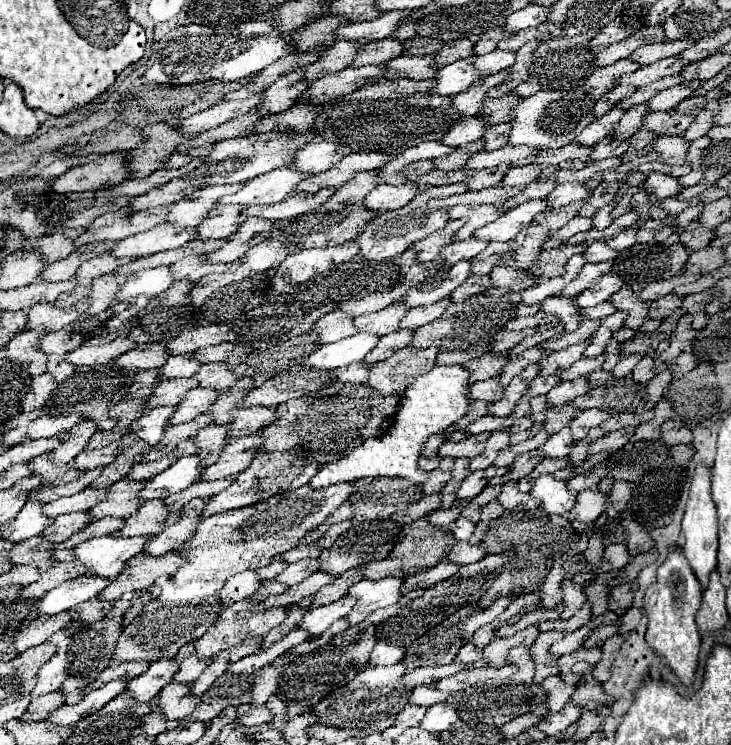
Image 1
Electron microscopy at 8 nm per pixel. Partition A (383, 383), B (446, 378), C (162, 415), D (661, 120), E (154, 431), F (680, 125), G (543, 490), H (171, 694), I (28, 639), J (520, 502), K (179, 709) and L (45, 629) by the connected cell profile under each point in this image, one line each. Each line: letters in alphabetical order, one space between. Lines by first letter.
A
B
C E
D F
G
H K
I L
J

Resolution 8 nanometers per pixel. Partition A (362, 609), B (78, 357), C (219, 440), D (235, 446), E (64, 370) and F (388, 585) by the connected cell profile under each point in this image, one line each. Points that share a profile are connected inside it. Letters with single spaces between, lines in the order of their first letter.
A F
B
C
D
E

